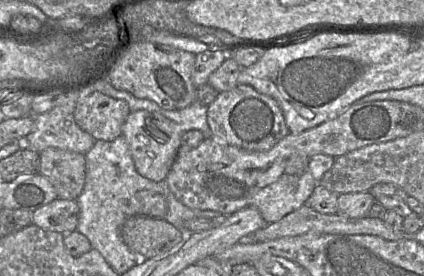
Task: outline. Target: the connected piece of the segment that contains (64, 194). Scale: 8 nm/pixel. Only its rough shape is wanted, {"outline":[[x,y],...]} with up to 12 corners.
{"outline":[[49,147],[39,173],[58,198],[76,200],[85,184],[85,154]]}

